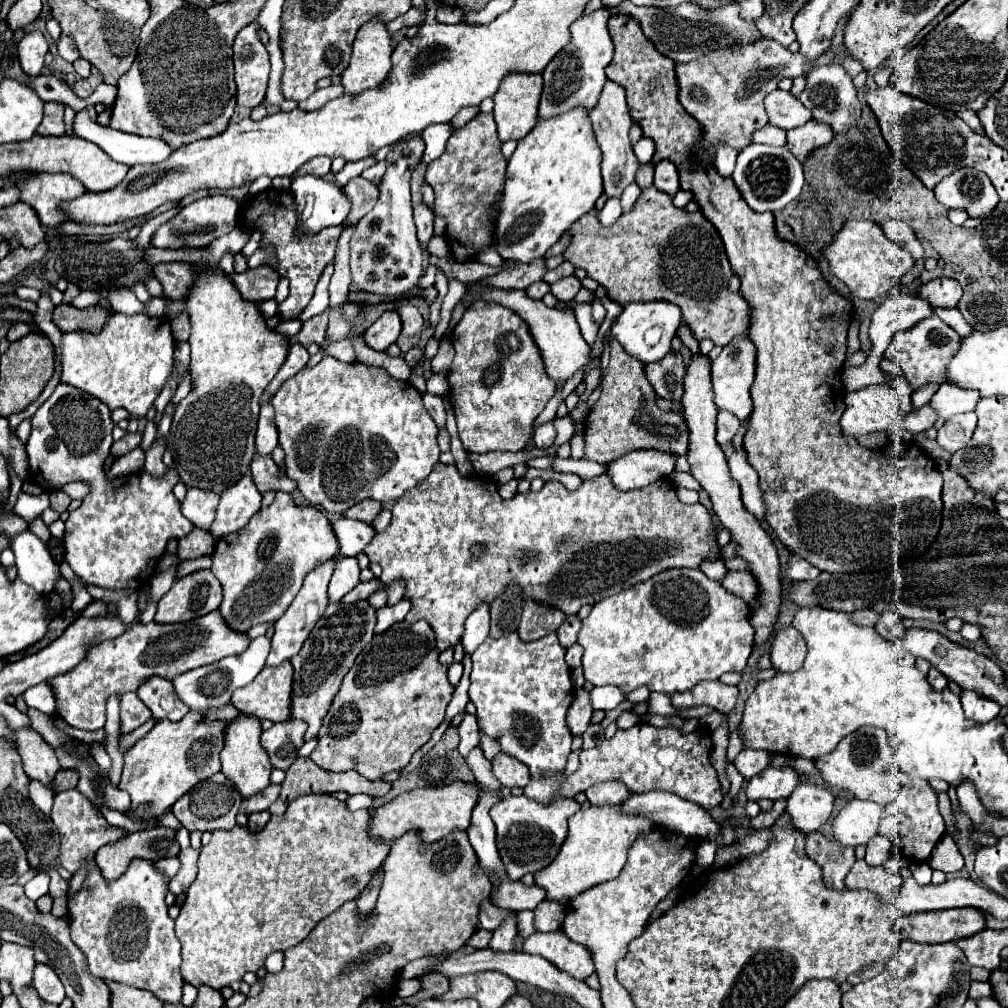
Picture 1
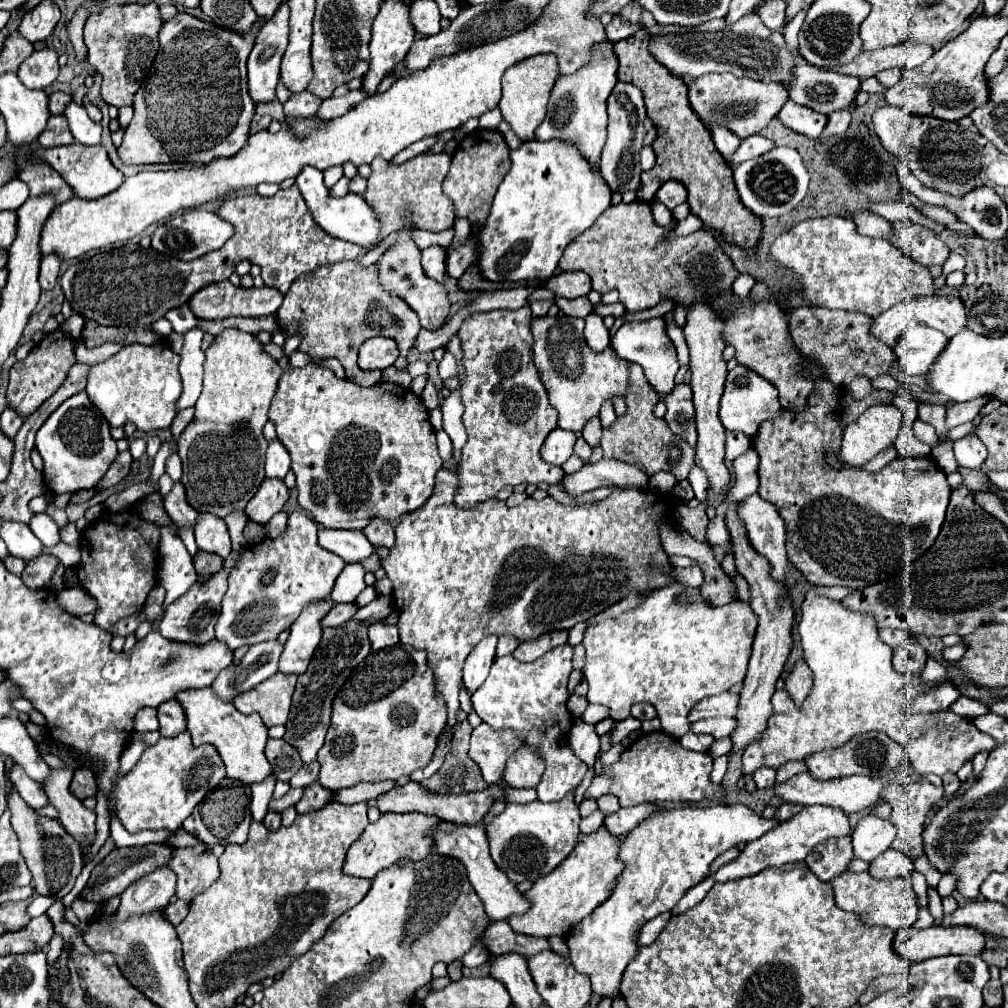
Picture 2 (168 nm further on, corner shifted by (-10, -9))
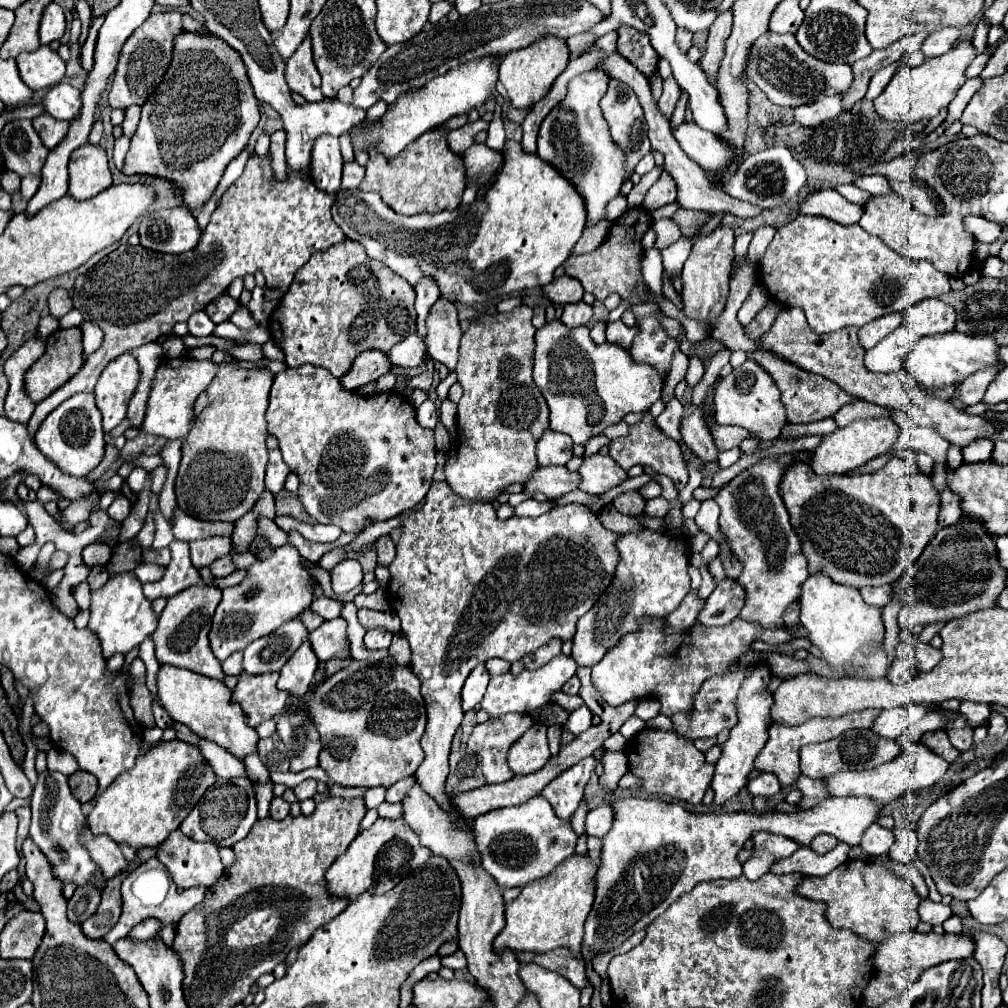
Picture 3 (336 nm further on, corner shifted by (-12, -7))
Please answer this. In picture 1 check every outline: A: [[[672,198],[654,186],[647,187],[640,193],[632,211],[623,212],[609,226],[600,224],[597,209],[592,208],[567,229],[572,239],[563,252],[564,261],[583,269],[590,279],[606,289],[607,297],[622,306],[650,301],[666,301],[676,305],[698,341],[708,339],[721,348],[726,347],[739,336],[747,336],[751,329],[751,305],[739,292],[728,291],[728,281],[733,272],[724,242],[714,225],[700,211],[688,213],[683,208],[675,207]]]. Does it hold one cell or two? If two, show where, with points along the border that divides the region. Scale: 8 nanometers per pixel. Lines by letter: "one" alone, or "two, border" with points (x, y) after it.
A: one

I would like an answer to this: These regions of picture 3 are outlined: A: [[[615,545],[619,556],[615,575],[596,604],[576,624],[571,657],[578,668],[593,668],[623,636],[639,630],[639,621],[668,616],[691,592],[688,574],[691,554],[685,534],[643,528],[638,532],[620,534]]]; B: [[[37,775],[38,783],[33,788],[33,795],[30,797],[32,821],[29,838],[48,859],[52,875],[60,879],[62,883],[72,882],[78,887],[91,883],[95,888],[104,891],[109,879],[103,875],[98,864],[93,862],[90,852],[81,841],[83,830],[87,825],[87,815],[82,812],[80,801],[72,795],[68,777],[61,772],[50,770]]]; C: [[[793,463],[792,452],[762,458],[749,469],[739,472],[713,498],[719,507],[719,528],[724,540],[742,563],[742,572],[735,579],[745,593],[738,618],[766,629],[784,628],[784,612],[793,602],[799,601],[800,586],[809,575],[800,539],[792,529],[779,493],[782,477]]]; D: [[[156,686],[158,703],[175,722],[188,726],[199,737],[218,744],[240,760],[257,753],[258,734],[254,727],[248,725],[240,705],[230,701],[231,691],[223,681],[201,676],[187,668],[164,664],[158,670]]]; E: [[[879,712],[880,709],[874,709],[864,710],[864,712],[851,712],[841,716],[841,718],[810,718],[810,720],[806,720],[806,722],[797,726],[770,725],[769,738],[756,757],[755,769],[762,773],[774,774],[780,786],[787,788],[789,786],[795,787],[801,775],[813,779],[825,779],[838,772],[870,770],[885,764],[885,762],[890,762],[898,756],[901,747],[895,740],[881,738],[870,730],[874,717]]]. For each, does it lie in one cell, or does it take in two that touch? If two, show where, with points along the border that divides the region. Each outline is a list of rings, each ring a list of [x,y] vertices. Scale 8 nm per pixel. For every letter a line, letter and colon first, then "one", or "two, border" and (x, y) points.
A: one
B: one
C: one
D: one
E: two, border (869, 729), (851, 728), (826, 741), (805, 744), (798, 750), (798, 766), (801, 774)

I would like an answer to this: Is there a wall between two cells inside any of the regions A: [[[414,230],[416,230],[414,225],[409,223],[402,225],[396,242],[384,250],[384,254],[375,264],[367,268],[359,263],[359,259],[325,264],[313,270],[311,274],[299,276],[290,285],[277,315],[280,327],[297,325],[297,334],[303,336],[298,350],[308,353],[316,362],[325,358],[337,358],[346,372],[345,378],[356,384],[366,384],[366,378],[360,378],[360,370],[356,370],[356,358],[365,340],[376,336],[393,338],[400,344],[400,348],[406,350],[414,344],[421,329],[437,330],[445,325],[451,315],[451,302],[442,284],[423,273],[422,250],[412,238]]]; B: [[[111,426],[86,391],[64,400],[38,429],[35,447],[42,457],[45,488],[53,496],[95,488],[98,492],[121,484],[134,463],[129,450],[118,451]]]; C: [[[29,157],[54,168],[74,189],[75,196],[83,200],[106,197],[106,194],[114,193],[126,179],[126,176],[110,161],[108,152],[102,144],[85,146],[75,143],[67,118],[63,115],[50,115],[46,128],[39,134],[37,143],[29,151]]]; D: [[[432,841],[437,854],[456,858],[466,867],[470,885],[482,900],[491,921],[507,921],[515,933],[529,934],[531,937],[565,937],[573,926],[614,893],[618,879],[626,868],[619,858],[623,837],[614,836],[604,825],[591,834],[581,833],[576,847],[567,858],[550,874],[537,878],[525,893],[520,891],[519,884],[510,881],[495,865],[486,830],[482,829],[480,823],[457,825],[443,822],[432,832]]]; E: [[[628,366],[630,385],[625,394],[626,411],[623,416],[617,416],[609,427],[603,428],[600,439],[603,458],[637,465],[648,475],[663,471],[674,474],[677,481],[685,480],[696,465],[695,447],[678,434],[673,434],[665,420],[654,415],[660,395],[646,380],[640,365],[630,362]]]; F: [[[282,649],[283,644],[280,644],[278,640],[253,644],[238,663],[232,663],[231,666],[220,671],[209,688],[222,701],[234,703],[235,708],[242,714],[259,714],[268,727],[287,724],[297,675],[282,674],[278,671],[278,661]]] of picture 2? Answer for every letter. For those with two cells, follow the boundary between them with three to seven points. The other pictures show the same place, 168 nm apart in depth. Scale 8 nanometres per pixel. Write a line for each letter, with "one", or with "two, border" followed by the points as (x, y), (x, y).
A: two, border (375, 264), (377, 280), (389, 293), (401, 297), (407, 303), (417, 315), (422, 328)
B: two, border (119, 452), (97, 484), (97, 488)
C: two, border (74, 143), (53, 147), (44, 147), (36, 144)
D: two, border (525, 893), (530, 906), (523, 913), (512, 914), (507, 920)
E: one
F: two, border (278, 671), (255, 687), (242, 692), (234, 702)

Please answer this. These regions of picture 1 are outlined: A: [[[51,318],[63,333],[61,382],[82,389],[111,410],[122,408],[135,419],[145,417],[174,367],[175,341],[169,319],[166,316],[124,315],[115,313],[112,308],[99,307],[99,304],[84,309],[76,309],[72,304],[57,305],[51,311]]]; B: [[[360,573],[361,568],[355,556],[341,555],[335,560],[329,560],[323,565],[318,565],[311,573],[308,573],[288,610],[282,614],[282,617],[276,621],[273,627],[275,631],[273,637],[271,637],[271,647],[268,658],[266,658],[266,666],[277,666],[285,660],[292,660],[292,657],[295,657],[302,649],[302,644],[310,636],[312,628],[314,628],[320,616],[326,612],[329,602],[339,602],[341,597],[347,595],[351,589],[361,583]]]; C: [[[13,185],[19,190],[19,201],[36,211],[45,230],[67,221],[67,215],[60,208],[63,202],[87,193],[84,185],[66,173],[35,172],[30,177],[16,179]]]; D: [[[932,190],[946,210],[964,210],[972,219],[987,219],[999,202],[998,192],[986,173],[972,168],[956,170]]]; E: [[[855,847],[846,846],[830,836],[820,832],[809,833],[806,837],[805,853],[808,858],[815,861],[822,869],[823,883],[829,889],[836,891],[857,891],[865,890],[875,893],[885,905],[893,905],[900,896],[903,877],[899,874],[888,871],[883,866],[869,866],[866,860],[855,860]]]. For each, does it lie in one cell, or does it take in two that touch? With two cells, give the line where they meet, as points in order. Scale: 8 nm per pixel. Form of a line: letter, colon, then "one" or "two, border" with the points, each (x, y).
A: two, border (114, 311), (100, 332), (93, 333), (73, 330), (63, 334)
B: two, border (336, 559), (326, 590), (329, 601)
C: one
D: one
E: two, border (855, 860), (843, 879), (845, 889)

